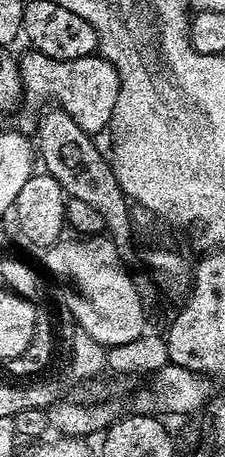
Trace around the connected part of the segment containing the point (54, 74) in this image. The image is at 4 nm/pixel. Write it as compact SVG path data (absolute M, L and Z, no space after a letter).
M25 51L25 55L19 56L19 61L27 102L40 103L43 99L52 99L48 101L70 113L87 135L96 137L99 131L109 130L114 101L118 101L120 88L120 74L110 60L99 53L77 59L55 59L46 57L40 51Z

